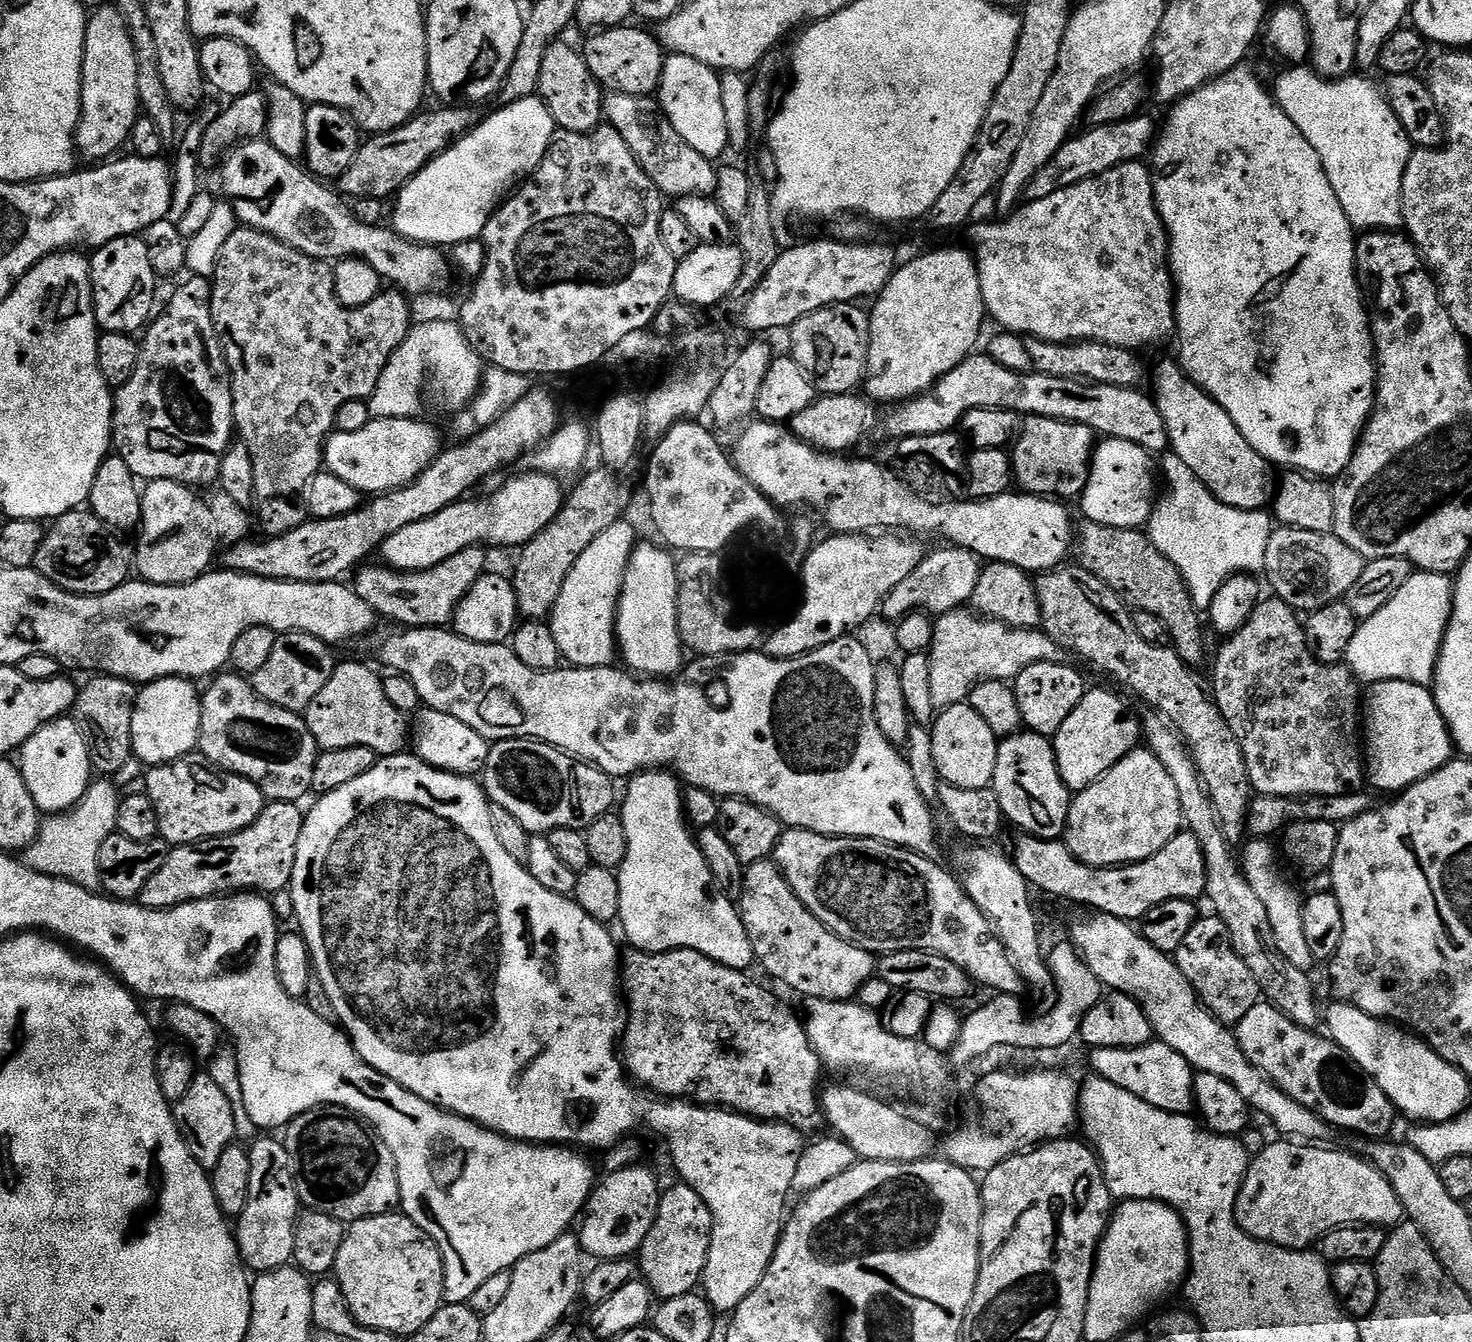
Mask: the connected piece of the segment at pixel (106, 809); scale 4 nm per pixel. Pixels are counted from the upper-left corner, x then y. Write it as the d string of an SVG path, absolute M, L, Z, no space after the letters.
M100 778L100 781L98 780L89 785L87 794L74 808L64 813L47 815L41 821L38 838L19 855L18 859L21 864L36 873L72 881L88 892L99 893L101 891L98 852L103 842L106 842L106 838L116 831L121 797L111 779Z

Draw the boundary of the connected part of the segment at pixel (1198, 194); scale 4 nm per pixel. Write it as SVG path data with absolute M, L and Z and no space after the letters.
M1244 66L1233 68L1225 76L1220 76L1216 80L1210 81L1209 84L1204 84L1190 95L1181 96L1175 104L1171 105L1169 112L1172 113L1169 114L1168 121L1162 124L1159 129L1154 147L1150 152L1150 164L1154 169L1152 185L1154 186L1156 209L1160 212L1164 229L1168 231L1168 262L1172 270L1175 288L1176 332L1178 337L1180 336L1178 363L1202 391L1210 398L1214 398L1214 402L1218 402L1218 406L1222 406L1222 410L1226 410L1226 414L1230 414L1230 418L1234 418L1234 426L1238 426L1238 430L1242 430L1242 438L1246 438L1246 442L1250 442L1250 446L1254 446L1254 450L1258 450L1258 454L1262 454L1262 458L1267 460L1269 465L1281 464L1281 469L1307 472L1309 476L1317 478L1335 478L1341 476L1348 463L1352 461L1352 455L1356 453L1356 445L1360 443L1360 437L1364 435L1364 427L1368 425L1368 417L1371 416L1376 402L1376 358L1372 343L1370 312L1366 307L1366 297L1356 275L1358 236L1352 223L1346 218L1346 210L1342 210L1342 202L1338 202L1338 194L1334 194L1334 186L1330 186L1330 178L1326 178L1326 170L1322 166L1322 158L1318 158L1318 150L1314 150L1314 146L1310 146L1310 142L1306 142L1306 138L1302 138L1302 130L1298 130L1298 126L1294 126L1294 122L1290 122L1290 118L1286 118L1286 114L1276 103L1275 95L1269 89L1267 92L1260 85L1259 78L1254 73L1247 72L1246 69L1247 67Z

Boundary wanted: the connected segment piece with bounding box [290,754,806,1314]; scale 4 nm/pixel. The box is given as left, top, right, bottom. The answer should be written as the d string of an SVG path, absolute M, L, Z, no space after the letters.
M401 754L399 756L385 756L377 759L376 765L370 770L366 770L366 774L362 774L362 778L354 778L354 782L350 782L346 786L342 786L338 790L334 790L330 794L319 797L315 801L317 804L307 809L304 817L304 825L302 826L302 838L298 838L298 854L294 862L294 874L292 875L292 883L290 885L290 893L292 892L292 908L296 911L296 920L298 931L308 944L308 949L312 955L312 967L314 972L322 980L323 986L326 988L326 994L330 994L330 1002L334 1002L334 1010L336 1011L337 1021L342 1025L343 1031L346 1033L352 1045L356 1047L356 1052L361 1058L374 1070L381 1072L386 1078L390 1078L394 1082L398 1082L407 1092L418 1094L418 1098L422 1098L431 1104L437 1104L439 1108L443 1108L446 1112L453 1112L456 1116L461 1116L467 1120L473 1120L482 1128L488 1128L492 1132L497 1132L503 1136L509 1136L511 1140L522 1140L529 1144L554 1144L557 1146L575 1146L580 1150L588 1150L584 1148L600 1148L599 1150L607 1150L612 1145L625 1139L635 1130L639 1124L645 1124L652 1132L664 1136L664 1140L668 1143L668 1152L672 1155L672 1164L676 1167L676 1172L683 1183L688 1184L696 1193L698 1198L702 1198L702 1202L706 1202L706 1206L712 1215L712 1237L710 1238L710 1254L706 1258L706 1266L704 1267L704 1278L702 1281L702 1295L707 1300L712 1311L717 1314L731 1314L748 1295L750 1290L754 1290L754 1286L758 1286L758 1282L762 1282L762 1278L766 1274L766 1270L770 1266L770 1262L776 1253L776 1247L780 1241L780 1234L784 1230L786 1211L784 1207L788 1204L788 1196L792 1192L792 1183L794 1182L794 1174L798 1174L798 1162L806 1147L805 1137L796 1128L791 1128L788 1124L779 1122L765 1122L762 1120L754 1120L750 1116L742 1116L738 1112L733 1112L726 1108L717 1108L715 1106L705 1106L695 1102L689 1102L684 1098L657 1098L652 1094L645 1094L638 1090L637 1085L630 1079L623 1063L621 1053L618 1051L618 1041L623 1037L626 1027L626 1016L622 1011L622 972L621 957L616 956L616 944L612 941L612 936L605 925L600 924L594 918L590 918L590 914L586 914L586 910L582 910L577 906L575 899L567 896L559 896L550 890L546 890L546 886L542 886L539 882L534 882L534 878L528 873L527 867L523 863L516 861L510 855L506 854L505 847L498 842L498 836L495 834L494 822L491 821L492 804L488 799L487 792L471 775L460 776L458 773L444 772L442 769L436 769L432 765L428 765L415 754Z

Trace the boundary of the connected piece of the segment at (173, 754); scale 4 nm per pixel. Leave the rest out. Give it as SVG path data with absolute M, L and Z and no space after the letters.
M167 676L143 685L137 693L134 717L131 722L131 742L135 759L142 760L147 767L156 767L176 761L195 751L200 740L201 699L199 689L191 679L183 676Z

